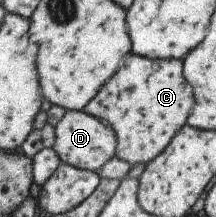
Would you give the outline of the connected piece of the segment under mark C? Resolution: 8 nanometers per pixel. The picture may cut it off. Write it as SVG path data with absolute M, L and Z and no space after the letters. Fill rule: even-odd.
M129 53L123 65L108 79L84 107L113 128L118 144L116 157L132 166L148 164L169 145L187 124L194 104L194 89L185 79L182 60L153 59Z

